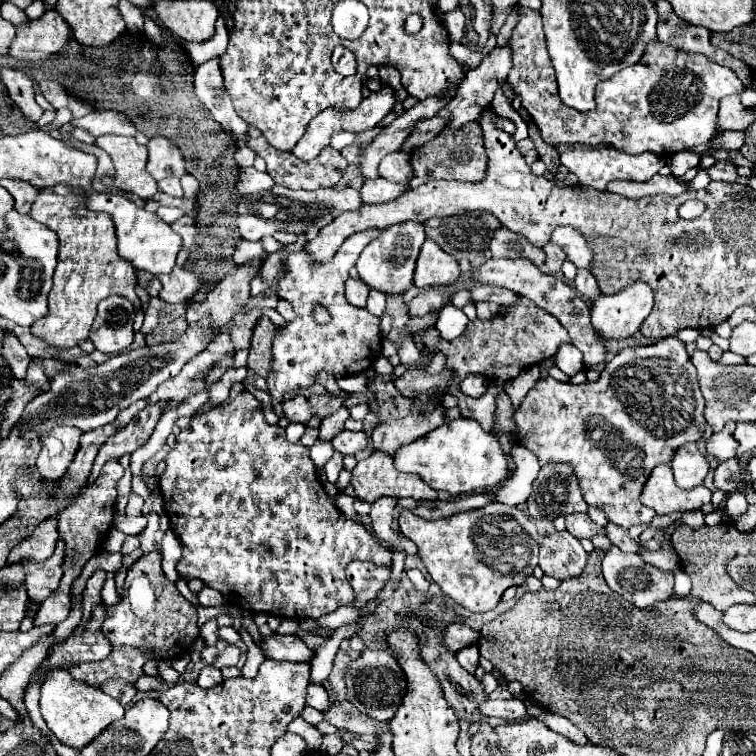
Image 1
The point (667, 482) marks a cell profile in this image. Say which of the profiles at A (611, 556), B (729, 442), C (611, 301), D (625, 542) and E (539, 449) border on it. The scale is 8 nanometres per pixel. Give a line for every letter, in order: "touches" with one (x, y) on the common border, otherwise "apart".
A: apart
B: apart
C: apart
D: apart
E: touches (644, 486)

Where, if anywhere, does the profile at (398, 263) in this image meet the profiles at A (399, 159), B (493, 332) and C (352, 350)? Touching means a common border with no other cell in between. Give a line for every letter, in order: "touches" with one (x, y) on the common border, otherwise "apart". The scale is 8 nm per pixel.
A: apart
B: apart
C: touches (365, 246)

